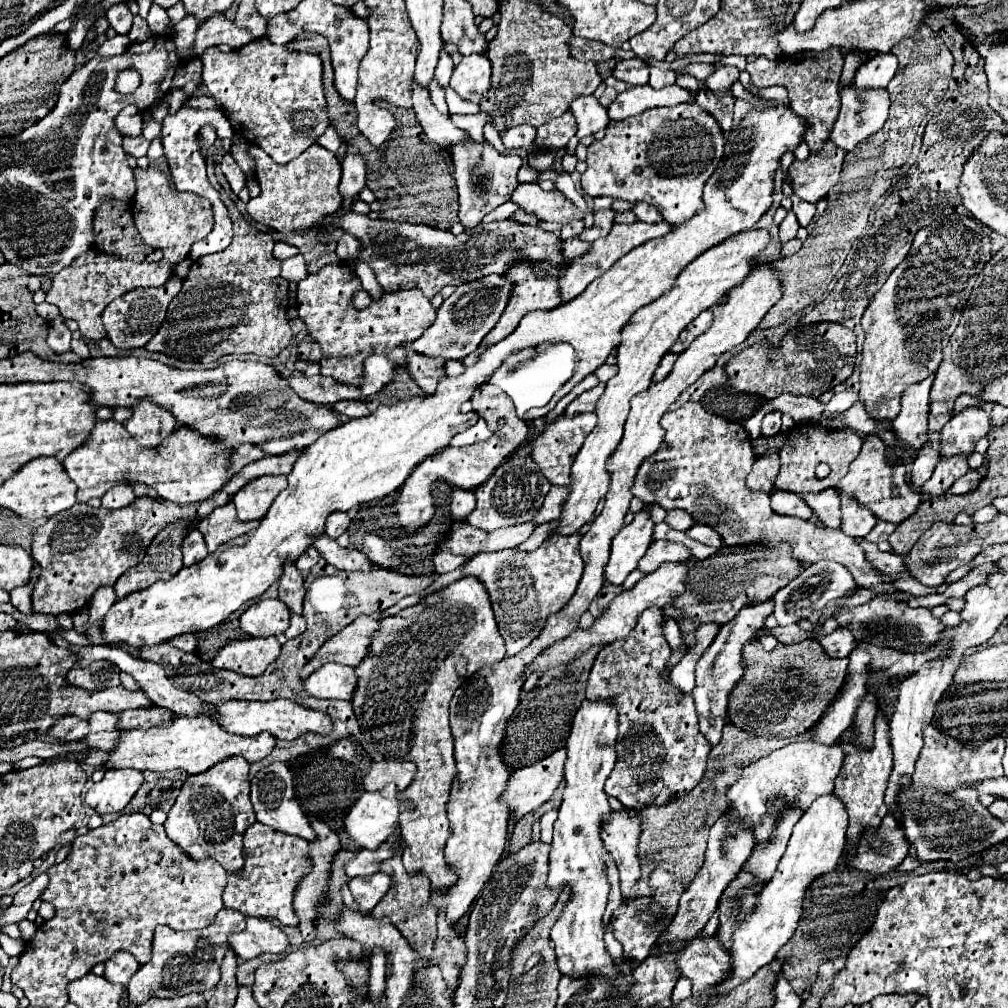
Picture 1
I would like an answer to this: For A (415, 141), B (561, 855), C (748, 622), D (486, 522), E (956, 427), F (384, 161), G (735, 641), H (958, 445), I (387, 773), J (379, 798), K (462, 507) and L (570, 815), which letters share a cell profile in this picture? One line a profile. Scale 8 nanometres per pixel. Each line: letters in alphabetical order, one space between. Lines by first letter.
A F
B L
C G
D
E H
I
J
K

